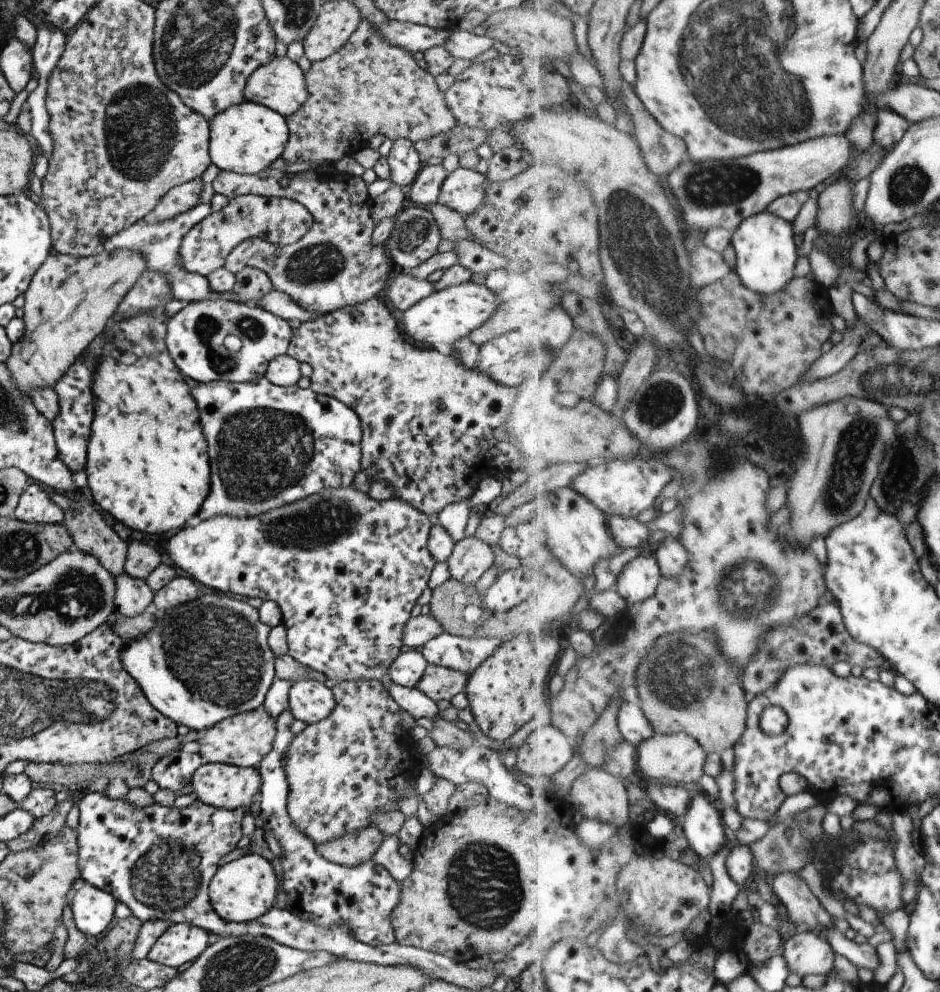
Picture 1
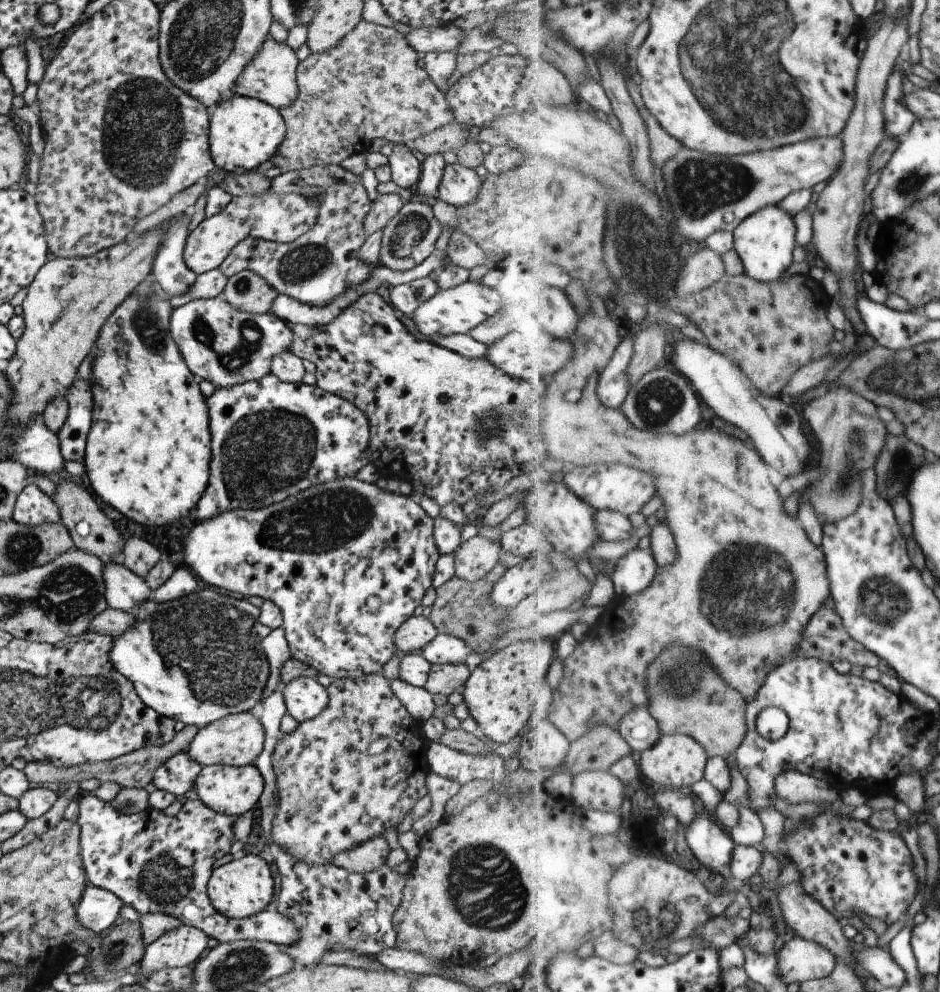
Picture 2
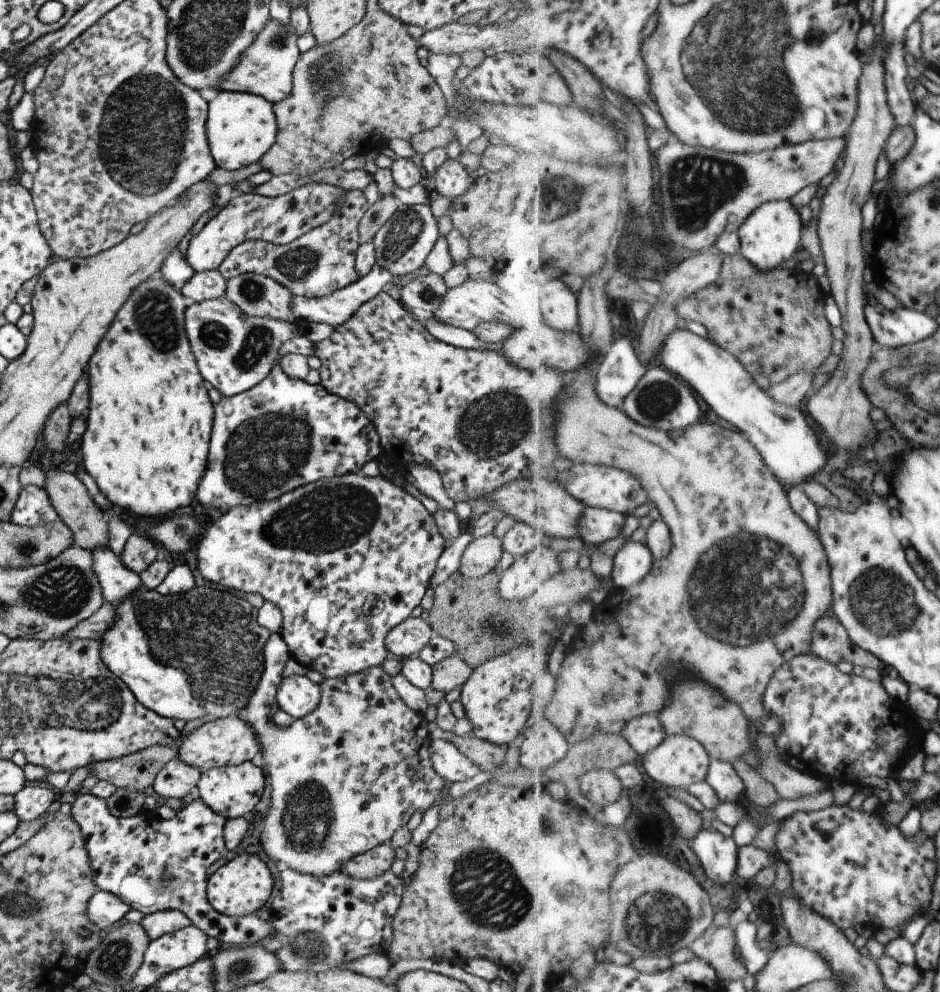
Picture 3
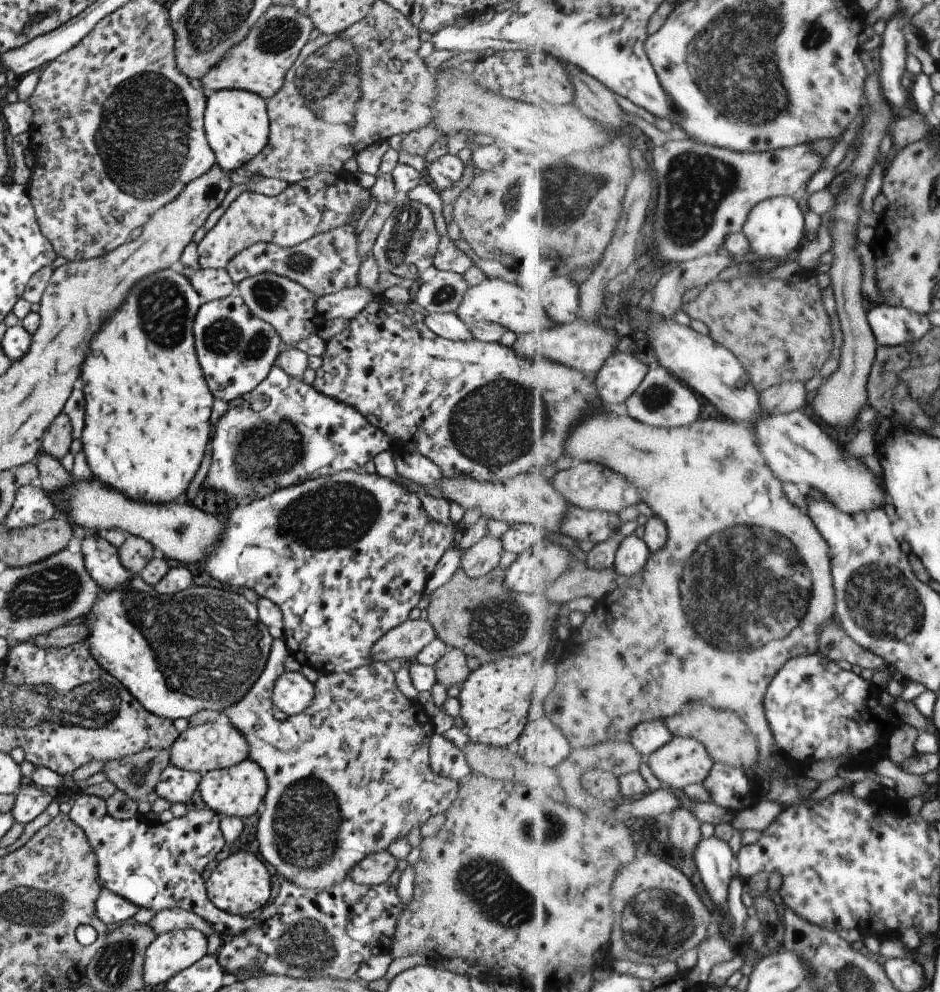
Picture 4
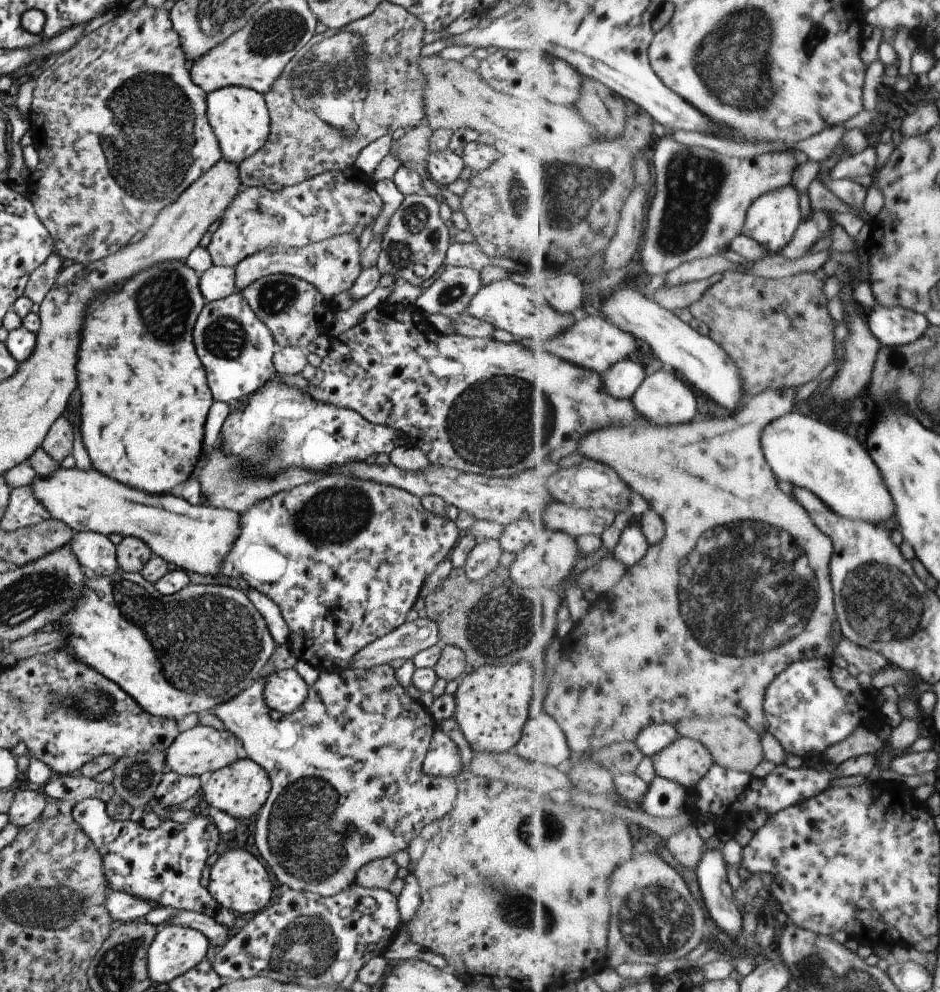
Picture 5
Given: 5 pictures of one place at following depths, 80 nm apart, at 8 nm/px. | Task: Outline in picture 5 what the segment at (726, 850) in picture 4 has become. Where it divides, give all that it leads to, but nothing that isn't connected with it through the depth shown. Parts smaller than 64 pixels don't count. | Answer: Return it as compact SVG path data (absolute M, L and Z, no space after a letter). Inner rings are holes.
M705 850L695 871L709 916L721 930L736 937L743 932L743 913L737 906L734 889L727 878L729 860L725 850Z

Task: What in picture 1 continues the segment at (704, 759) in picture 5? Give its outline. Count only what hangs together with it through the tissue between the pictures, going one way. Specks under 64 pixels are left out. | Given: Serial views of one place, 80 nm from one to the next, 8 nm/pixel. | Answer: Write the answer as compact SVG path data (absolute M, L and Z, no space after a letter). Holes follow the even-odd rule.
M687 733L653 734L649 740L641 742L636 747L638 752L639 769L645 778L655 778L655 781L673 785L683 785L695 788L703 778L704 767L708 759L708 752L692 735Z

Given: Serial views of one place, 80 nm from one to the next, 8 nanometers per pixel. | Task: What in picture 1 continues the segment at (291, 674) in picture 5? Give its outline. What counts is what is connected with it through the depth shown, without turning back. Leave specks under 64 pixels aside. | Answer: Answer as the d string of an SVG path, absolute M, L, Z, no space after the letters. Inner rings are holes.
M298 680L289 688L286 706L295 720L306 725L323 720L335 706L329 688L317 680Z

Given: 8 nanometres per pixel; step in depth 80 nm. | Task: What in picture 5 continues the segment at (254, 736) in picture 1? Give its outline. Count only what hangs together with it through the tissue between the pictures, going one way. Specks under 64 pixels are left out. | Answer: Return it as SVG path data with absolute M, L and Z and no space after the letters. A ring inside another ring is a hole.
M200 723L180 732L173 742L169 743L163 753L165 769L181 776L204 778L214 770L223 768L237 759L239 757L237 747L237 741L227 734L227 730L214 729Z

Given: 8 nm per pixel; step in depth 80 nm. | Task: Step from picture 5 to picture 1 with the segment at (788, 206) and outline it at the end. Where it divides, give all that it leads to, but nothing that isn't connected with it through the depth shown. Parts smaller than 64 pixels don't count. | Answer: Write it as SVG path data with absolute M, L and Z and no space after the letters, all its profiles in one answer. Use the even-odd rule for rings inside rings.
M761 212L745 221L733 232L732 244L736 250L735 272L741 282L761 296L775 296L783 292L795 278L797 244L793 224L771 212Z

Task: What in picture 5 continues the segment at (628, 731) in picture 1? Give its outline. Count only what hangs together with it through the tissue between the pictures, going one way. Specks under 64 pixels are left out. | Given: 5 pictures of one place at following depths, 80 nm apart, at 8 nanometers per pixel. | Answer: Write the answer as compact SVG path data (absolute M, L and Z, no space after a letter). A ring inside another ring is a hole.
M671 723L649 725L643 729L636 740L636 745L645 756L653 758L664 748L672 745L680 737L676 725Z

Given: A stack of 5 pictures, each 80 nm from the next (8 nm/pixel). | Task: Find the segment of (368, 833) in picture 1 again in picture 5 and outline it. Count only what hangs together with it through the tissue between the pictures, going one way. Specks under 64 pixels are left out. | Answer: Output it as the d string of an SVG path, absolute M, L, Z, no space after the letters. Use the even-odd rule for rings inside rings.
M392 857L373 859L356 872L354 883L368 889L386 889L395 878L397 868Z

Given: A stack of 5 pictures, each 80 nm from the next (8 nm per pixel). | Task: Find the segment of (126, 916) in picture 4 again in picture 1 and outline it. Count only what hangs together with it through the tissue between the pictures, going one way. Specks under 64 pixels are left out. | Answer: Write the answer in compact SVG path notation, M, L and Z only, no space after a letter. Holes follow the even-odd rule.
M82 882L75 887L71 898L71 912L75 928L91 942L101 938L113 923L115 898L103 890Z

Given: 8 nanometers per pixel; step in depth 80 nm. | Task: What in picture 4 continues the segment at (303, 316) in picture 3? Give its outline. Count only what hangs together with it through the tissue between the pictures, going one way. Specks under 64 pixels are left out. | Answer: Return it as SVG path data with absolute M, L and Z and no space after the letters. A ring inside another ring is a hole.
M359 285L342 288L337 292L318 297L314 309L322 314L325 320L351 320L369 301L374 298L375 289L364 289Z

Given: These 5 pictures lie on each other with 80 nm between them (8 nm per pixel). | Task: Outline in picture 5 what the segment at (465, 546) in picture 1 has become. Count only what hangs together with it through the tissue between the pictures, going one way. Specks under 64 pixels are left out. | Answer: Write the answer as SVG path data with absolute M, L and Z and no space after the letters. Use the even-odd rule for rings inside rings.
M483 539L467 553L462 569L470 581L480 581L497 565L502 553L497 539Z

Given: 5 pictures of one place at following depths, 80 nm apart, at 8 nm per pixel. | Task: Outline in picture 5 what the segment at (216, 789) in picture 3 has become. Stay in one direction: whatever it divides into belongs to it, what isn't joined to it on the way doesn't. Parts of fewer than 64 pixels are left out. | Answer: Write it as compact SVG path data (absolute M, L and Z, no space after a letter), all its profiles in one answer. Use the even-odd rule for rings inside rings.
M239 755L231 764L203 778L202 800L212 811L226 812L234 819L248 819L263 806L270 789L268 774L249 758Z

